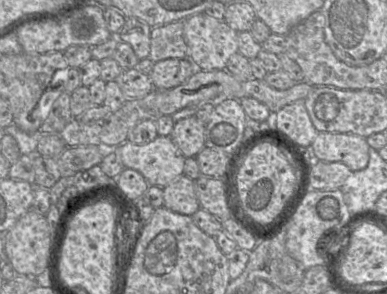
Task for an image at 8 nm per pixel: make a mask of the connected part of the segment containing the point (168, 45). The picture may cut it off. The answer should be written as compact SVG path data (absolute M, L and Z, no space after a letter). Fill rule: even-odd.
M175 21L151 29L148 59L156 63L169 58L187 58L183 21Z

